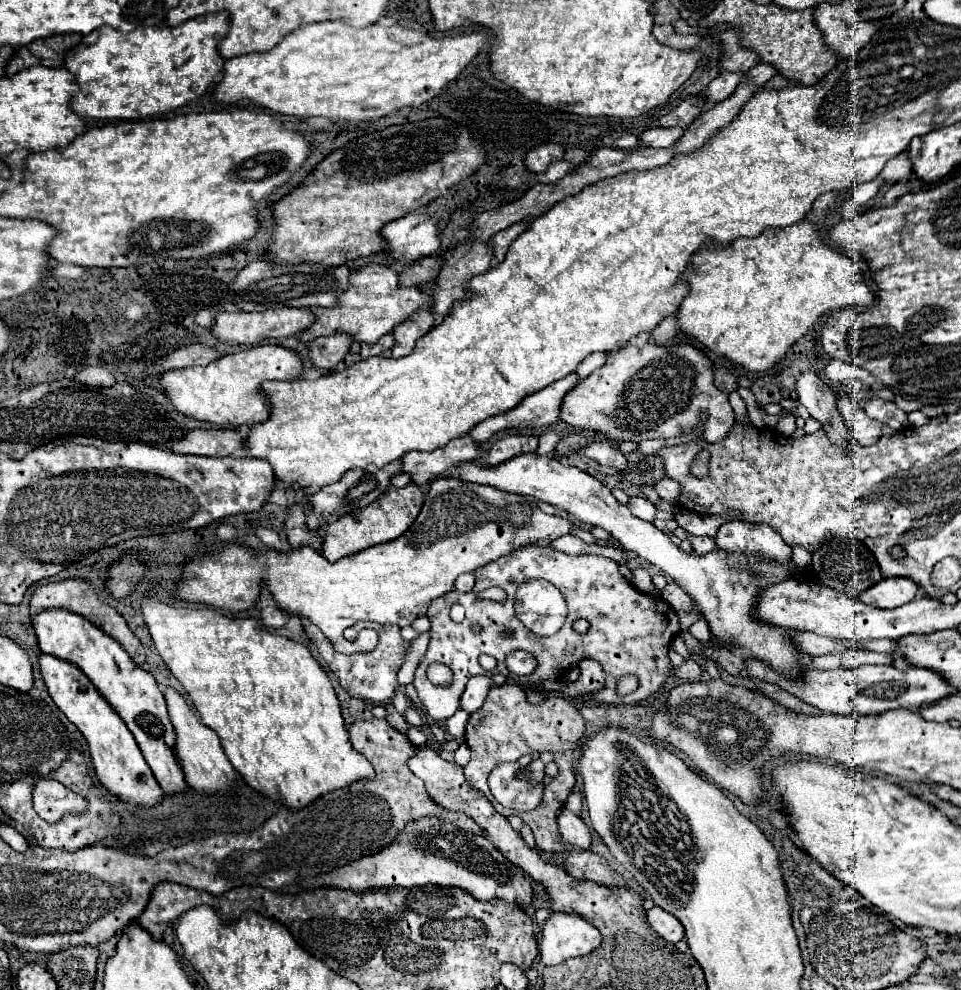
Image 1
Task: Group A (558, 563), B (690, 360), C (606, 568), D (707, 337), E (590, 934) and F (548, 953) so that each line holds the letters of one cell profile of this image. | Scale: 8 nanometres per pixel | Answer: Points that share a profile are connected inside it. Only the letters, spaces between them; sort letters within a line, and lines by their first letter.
A C
B
D
E F

